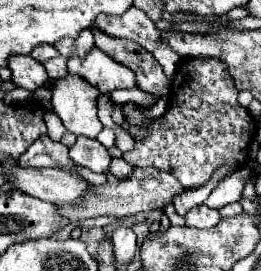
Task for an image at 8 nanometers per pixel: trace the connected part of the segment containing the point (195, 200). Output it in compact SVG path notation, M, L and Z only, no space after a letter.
M211 183L199 187L199 189L193 189L193 191L185 191L183 195L177 195L177 197L175 197L173 207L175 207L175 211L177 211L181 217L185 217L187 211L193 209L193 207L199 207L199 205L209 197L211 191L213 191L213 185L211 185Z

